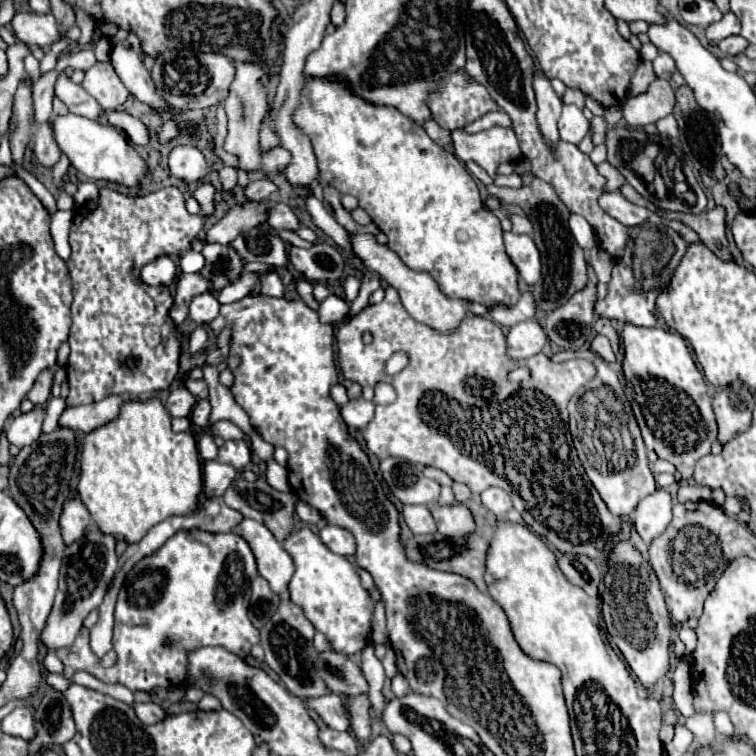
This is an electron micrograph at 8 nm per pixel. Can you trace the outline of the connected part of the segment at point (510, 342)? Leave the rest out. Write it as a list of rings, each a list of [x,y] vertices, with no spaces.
[[[523,320],[507,334],[507,352],[511,358],[529,358],[539,354],[547,336],[537,320]]]

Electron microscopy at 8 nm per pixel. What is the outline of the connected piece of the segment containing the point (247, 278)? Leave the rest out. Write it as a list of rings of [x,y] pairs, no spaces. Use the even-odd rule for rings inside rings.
[[[245,273],[239,280],[228,284],[221,292],[218,293],[220,304],[232,303],[245,297],[256,285],[256,276],[259,274]]]

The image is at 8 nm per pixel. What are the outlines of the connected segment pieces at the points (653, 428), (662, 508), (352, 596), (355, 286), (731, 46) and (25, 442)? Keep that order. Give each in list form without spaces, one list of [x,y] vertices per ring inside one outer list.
[[[625,324],[621,336],[625,344],[625,360],[623,360],[623,372],[627,378],[625,394],[639,422],[639,428],[643,432],[643,440],[649,450],[655,450],[655,454],[661,460],[671,462],[681,472],[681,476],[689,480],[693,476],[695,462],[711,452],[711,440],[717,438],[715,414],[713,414],[711,396],[703,380],[703,374],[695,366],[683,336],[677,332],[669,332],[663,328],[641,328],[633,324]]]
[[[665,490],[643,498],[633,512],[633,524],[645,544],[651,544],[671,522],[671,496]]]
[[[309,528],[291,532],[287,536],[287,542],[283,542],[283,548],[295,562],[295,574],[289,582],[291,600],[297,606],[305,608],[305,616],[315,624],[319,632],[329,638],[333,650],[339,650],[339,654],[357,656],[357,652],[369,644],[371,598],[369,592],[361,586],[353,564],[345,556],[333,554]]]
[[[349,276],[349,278],[347,278],[347,282],[345,282],[345,300],[347,300],[347,302],[353,302],[353,300],[357,298],[359,286],[361,286],[361,282],[359,282],[355,276]]]
[[[731,36],[731,38],[725,38],[721,42],[717,42],[719,50],[729,54],[729,56],[735,56],[735,54],[743,54],[745,48],[749,46],[749,42],[743,38],[743,36]]]
[[[35,406],[35,410],[27,414],[15,416],[7,426],[7,440],[19,448],[29,446],[31,442],[37,442],[41,434],[41,424],[45,418],[45,408]]]

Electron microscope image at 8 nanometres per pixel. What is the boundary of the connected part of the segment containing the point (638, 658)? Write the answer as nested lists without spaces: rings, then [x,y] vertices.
[[[619,542],[609,556],[609,570],[605,576],[603,592],[603,618],[611,640],[617,644],[629,668],[645,688],[653,688],[657,680],[669,674],[671,620],[665,608],[663,592],[653,568],[629,542]]]

